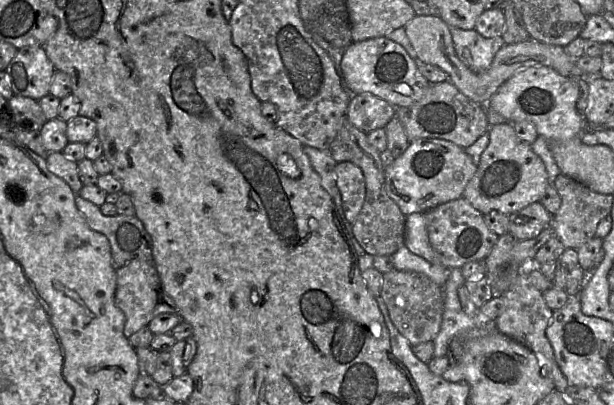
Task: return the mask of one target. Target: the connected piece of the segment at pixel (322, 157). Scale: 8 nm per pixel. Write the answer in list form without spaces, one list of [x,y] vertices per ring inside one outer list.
[[[303,146],[303,151],[308,156],[313,169],[319,174],[321,186],[331,196],[336,210],[341,216],[344,215],[342,210],[341,195],[335,181],[334,169],[337,162],[332,157],[330,150],[319,150],[309,146]]]

